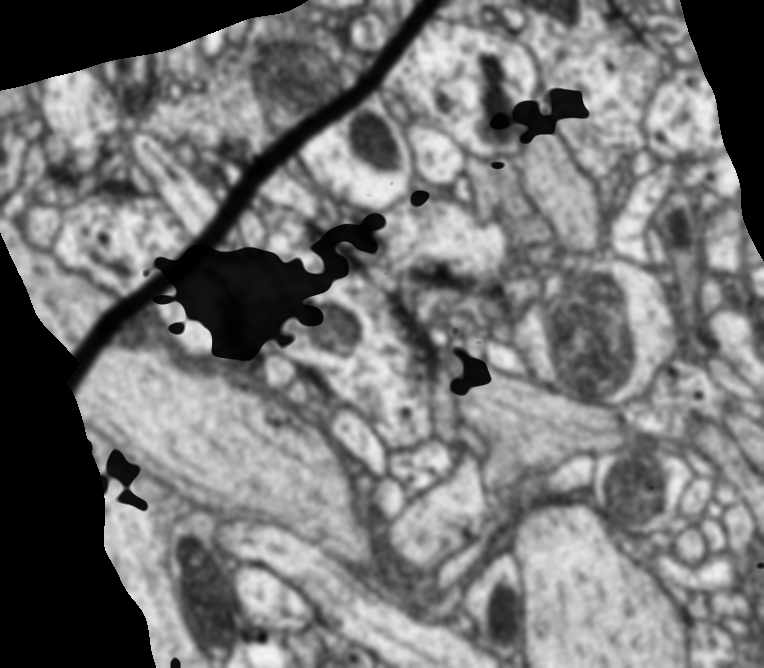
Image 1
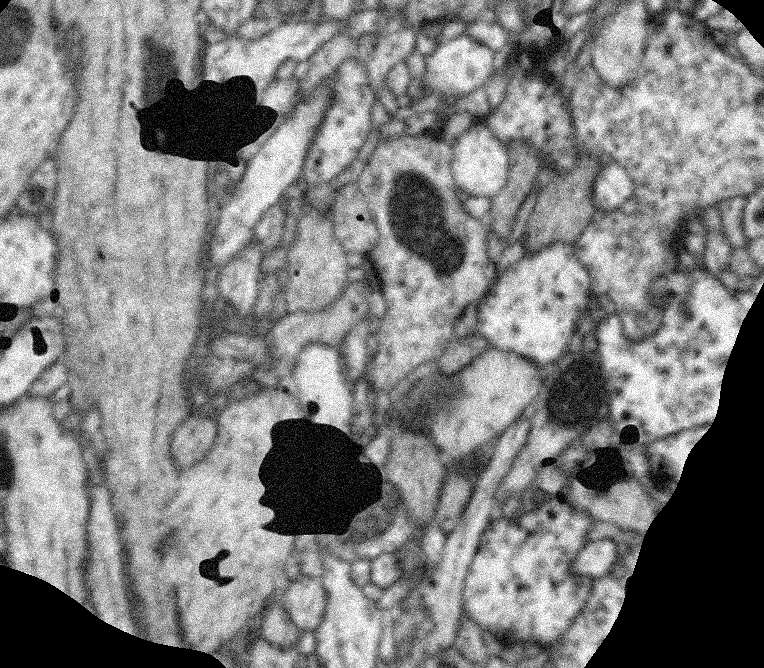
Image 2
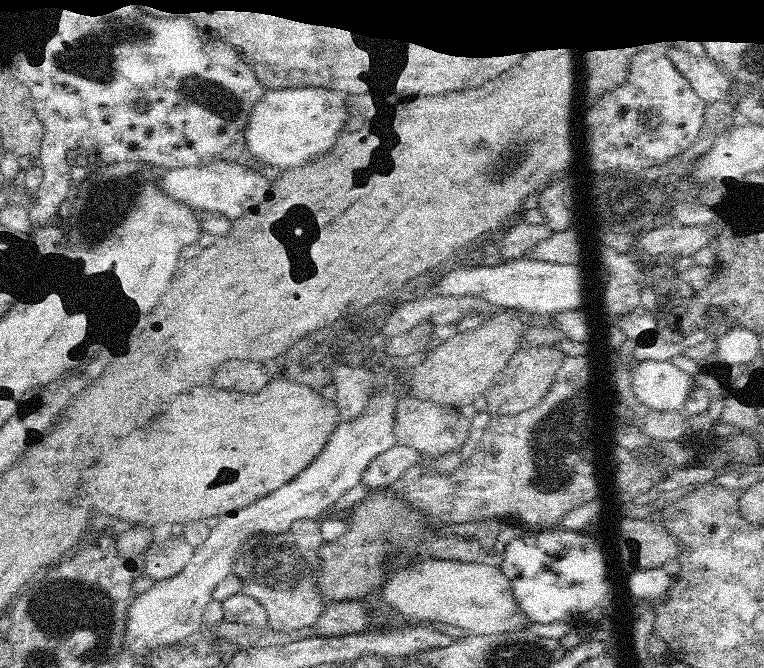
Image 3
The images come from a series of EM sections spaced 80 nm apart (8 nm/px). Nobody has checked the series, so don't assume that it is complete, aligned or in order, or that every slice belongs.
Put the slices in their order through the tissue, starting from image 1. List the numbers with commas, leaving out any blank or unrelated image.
1, 2, 3

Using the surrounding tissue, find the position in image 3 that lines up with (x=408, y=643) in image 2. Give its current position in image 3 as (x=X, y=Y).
(x=186, y=667)

